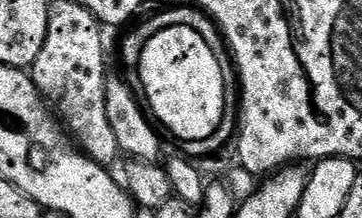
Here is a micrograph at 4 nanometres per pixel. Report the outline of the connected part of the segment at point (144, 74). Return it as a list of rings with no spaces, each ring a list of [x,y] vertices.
[[[165,27],[142,50],[136,75],[142,78],[146,99],[154,110],[153,118],[159,124],[162,122],[175,135],[175,140],[200,141],[212,137],[220,125],[220,117],[224,117],[223,70],[220,60],[212,57],[206,36],[191,27]]]

